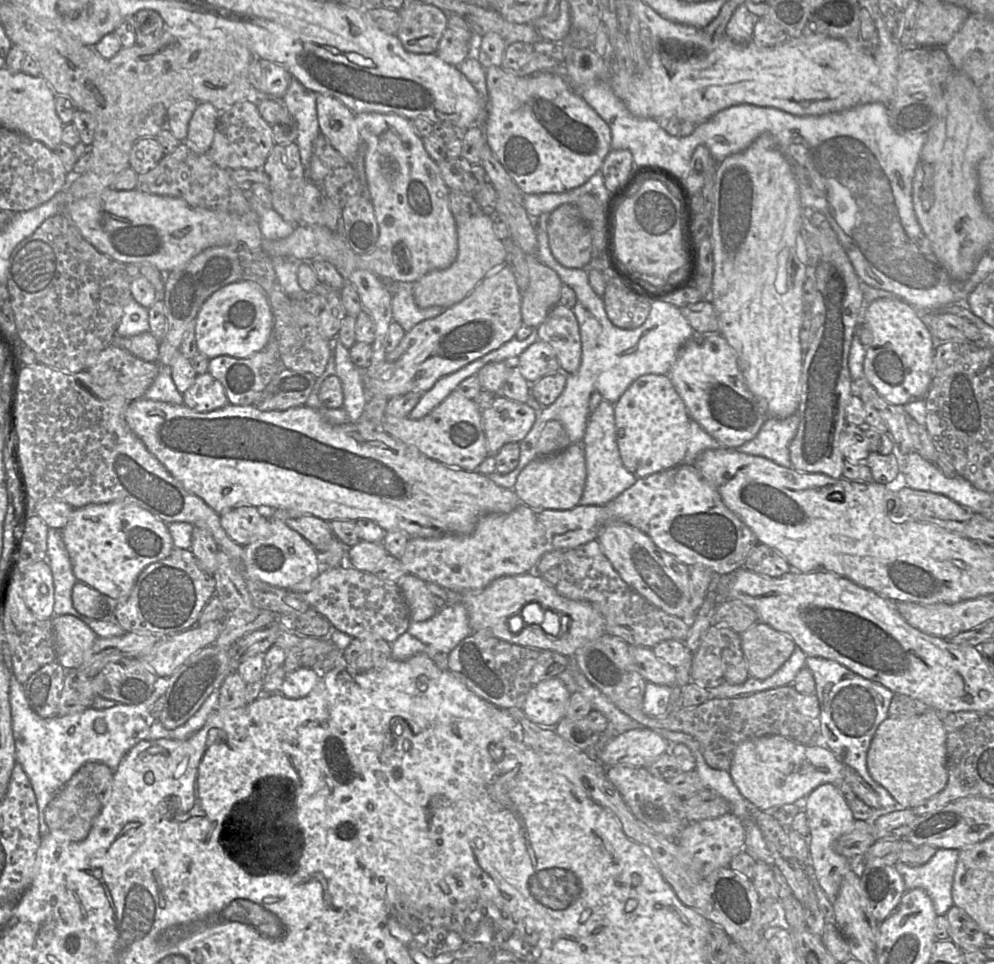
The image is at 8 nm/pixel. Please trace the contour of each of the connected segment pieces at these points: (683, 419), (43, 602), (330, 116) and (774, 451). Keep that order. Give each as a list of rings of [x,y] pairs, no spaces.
[[[645,374],[634,380],[614,403],[616,440],[625,468],[637,478],[684,463],[690,416],[667,374]]]
[[[47,560],[35,562],[22,575],[24,600],[38,619],[54,616],[54,583]]]
[[[322,94],[316,96],[316,109],[320,133],[353,164],[360,143],[355,114],[336,98]]]
[[[797,413],[783,419],[768,417],[758,434],[735,450],[761,456],[785,468],[792,468],[789,445],[796,434],[798,425]]]

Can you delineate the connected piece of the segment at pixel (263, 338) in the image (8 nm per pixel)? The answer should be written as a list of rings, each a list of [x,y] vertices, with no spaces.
[[[238,281],[215,291],[202,305],[195,320],[198,352],[208,359],[228,355],[247,358],[262,351],[273,334],[274,318],[263,289],[254,281]]]

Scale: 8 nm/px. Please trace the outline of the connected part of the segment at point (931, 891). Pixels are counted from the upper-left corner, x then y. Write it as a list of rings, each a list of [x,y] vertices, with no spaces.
[[[939,848],[931,859],[921,866],[896,863],[907,890],[921,888],[932,900],[935,913],[946,915],[954,905],[952,886],[959,857],[958,849]]]

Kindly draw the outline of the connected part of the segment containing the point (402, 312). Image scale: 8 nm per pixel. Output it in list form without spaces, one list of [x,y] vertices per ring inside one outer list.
[[[399,282],[393,286],[392,317],[405,332],[409,332],[416,324],[442,314],[447,308],[432,306],[420,308],[415,303],[413,284]]]

